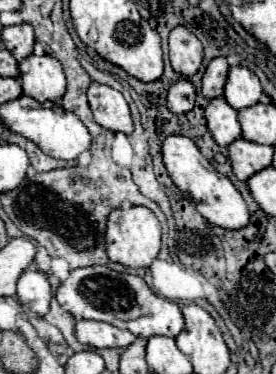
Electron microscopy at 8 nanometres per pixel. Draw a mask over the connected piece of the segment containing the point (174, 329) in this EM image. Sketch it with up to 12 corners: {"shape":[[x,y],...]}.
{"shape":[[72,270],[56,300],[74,318],[144,338],[178,336],[184,314],[142,276]]}

